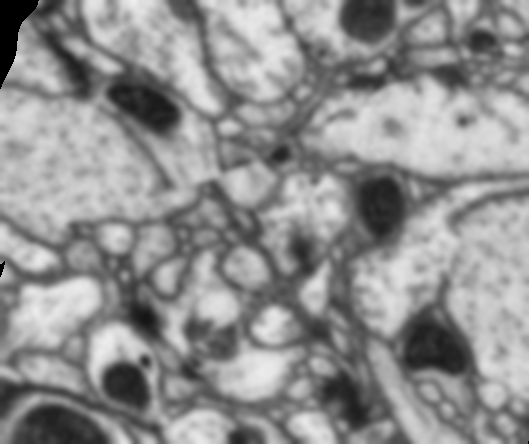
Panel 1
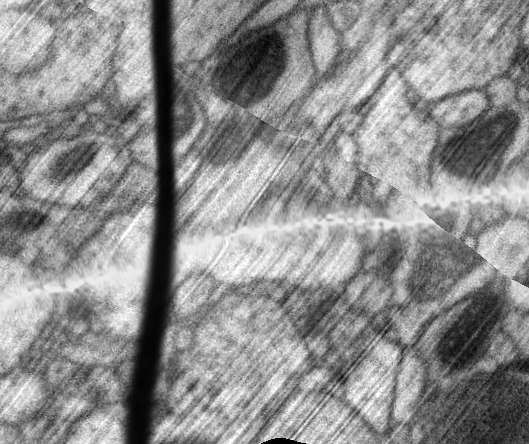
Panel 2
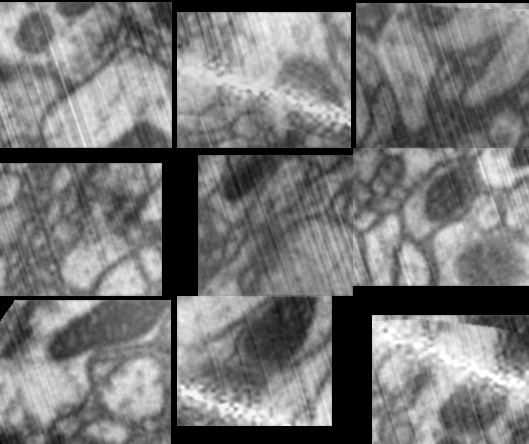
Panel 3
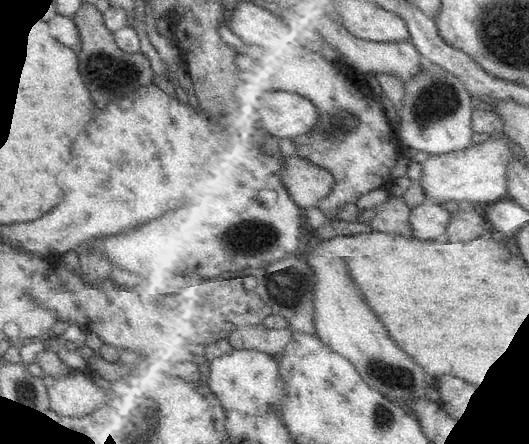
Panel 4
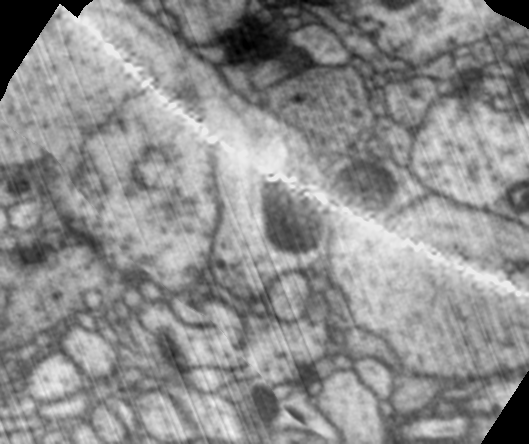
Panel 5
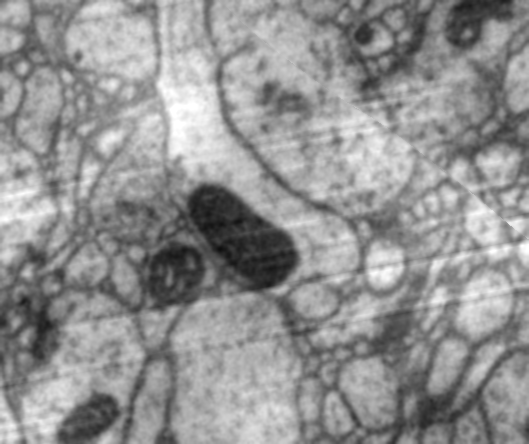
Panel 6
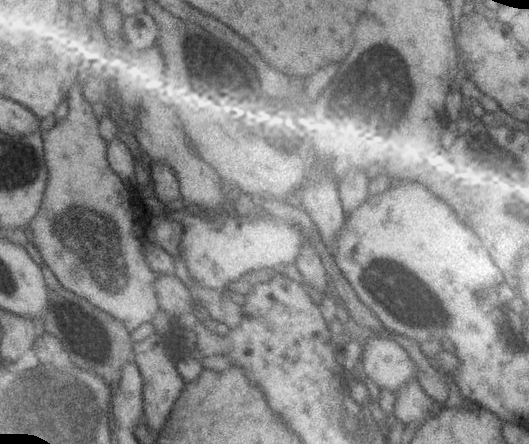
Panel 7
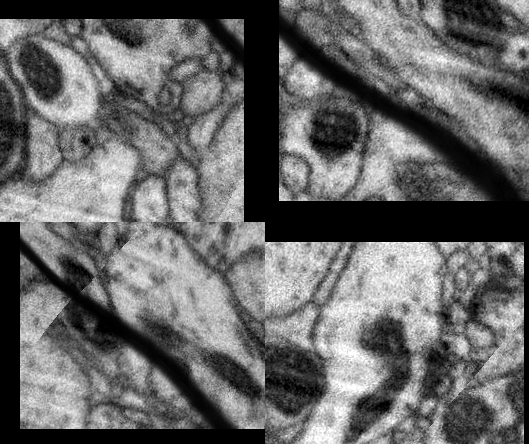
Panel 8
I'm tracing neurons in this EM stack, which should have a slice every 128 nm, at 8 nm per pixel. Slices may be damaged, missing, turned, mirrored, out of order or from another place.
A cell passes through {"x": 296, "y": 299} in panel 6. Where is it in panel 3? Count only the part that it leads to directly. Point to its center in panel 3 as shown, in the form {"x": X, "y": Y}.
{"x": 394, "y": 375}

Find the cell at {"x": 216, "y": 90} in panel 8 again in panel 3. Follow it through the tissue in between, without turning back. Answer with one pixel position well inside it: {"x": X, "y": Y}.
{"x": 363, "y": 164}

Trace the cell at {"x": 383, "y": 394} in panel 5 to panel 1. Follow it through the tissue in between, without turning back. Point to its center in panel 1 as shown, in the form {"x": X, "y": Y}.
{"x": 114, "y": 239}

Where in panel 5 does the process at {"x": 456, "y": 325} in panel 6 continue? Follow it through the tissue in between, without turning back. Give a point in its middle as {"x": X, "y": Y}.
{"x": 161, "y": 418}

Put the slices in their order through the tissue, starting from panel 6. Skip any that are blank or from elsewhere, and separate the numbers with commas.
6, 5, 4, 1, 8, 3, 7, 2

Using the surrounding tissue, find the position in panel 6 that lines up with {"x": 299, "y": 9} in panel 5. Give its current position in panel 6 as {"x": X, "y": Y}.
{"x": 76, "y": 118}

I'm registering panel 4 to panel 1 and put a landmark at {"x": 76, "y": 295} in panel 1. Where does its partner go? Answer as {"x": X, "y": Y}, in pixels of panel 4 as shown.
{"x": 466, "y": 167}

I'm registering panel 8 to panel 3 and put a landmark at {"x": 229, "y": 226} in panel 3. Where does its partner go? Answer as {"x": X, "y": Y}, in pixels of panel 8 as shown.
{"x": 103, "y": 347}

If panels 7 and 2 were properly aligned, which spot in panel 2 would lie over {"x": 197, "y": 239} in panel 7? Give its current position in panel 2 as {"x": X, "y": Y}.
{"x": 330, "y": 252}

